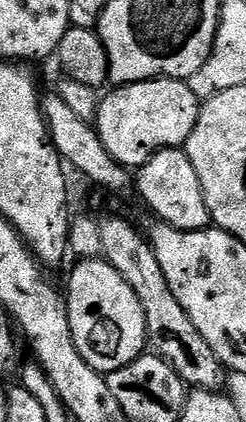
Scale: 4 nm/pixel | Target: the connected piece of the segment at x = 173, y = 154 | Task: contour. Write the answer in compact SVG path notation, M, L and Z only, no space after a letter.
M185 148L161 149L148 163L136 170L136 193L142 196L142 201L155 213L157 220L164 225L171 225L180 231L200 231L211 228L212 222L208 203L204 203L204 191L200 187L200 175L196 175L196 167L192 167L192 159L188 159Z

